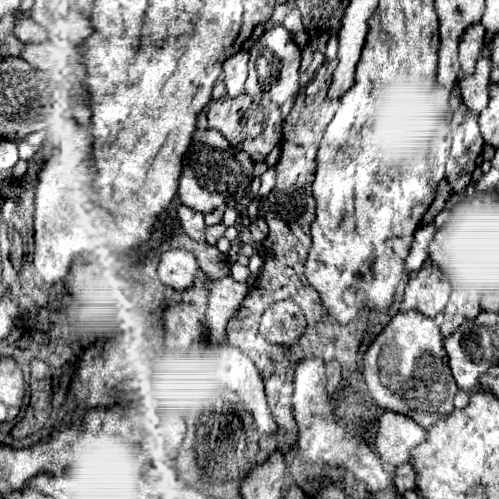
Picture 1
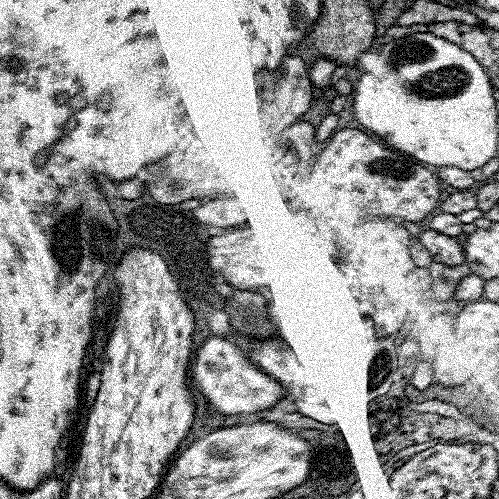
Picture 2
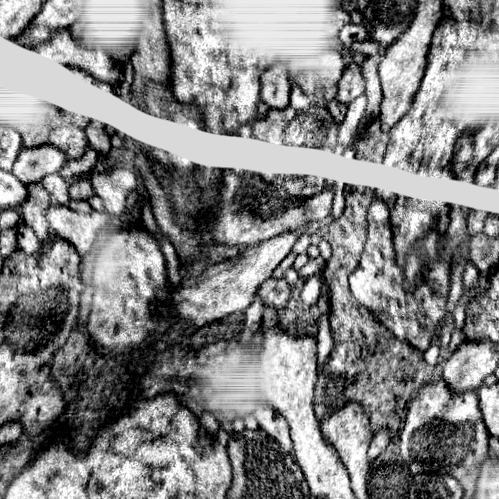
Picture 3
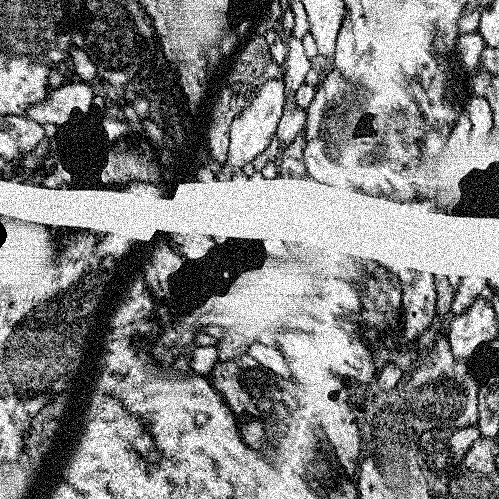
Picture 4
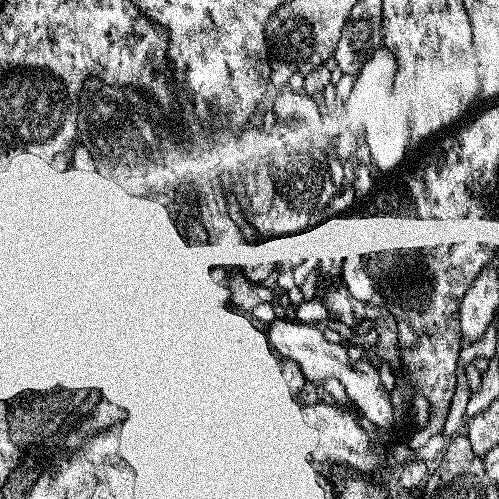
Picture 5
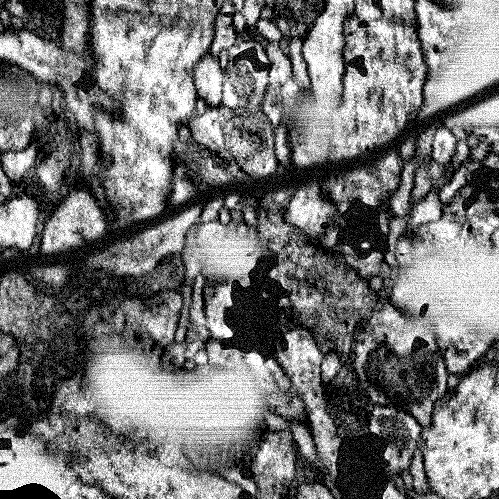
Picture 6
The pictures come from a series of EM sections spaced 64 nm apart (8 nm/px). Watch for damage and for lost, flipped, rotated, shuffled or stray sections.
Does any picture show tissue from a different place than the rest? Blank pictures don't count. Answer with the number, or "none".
2

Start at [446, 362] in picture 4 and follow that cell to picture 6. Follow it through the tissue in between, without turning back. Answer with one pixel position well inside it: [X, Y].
[398, 361]

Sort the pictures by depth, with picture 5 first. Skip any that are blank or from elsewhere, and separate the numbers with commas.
5, 4, 3, 6, 1

